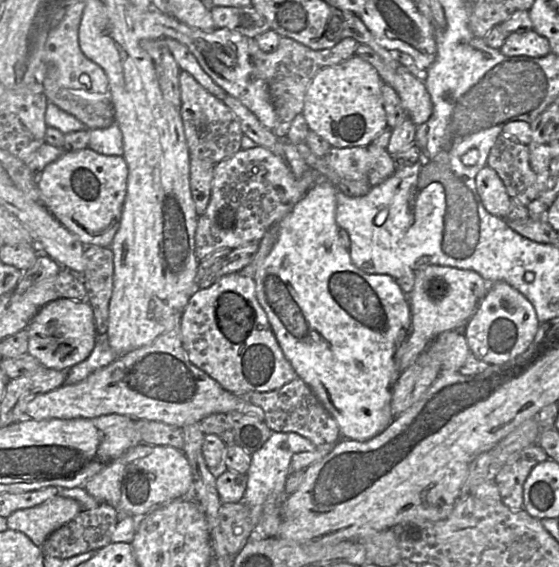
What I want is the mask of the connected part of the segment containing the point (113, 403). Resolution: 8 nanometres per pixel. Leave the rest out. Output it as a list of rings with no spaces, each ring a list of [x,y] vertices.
[[[181,318],[169,331],[160,335],[151,344],[118,356],[117,359],[97,369],[84,380],[71,385],[63,384],[56,389],[36,395],[27,402],[24,413],[33,420],[95,418],[119,414],[155,420],[181,428],[199,423],[210,414],[227,414],[231,411],[253,414],[263,419],[264,411],[261,407],[247,403],[225,390],[216,380],[189,361],[182,347],[180,321]]]

